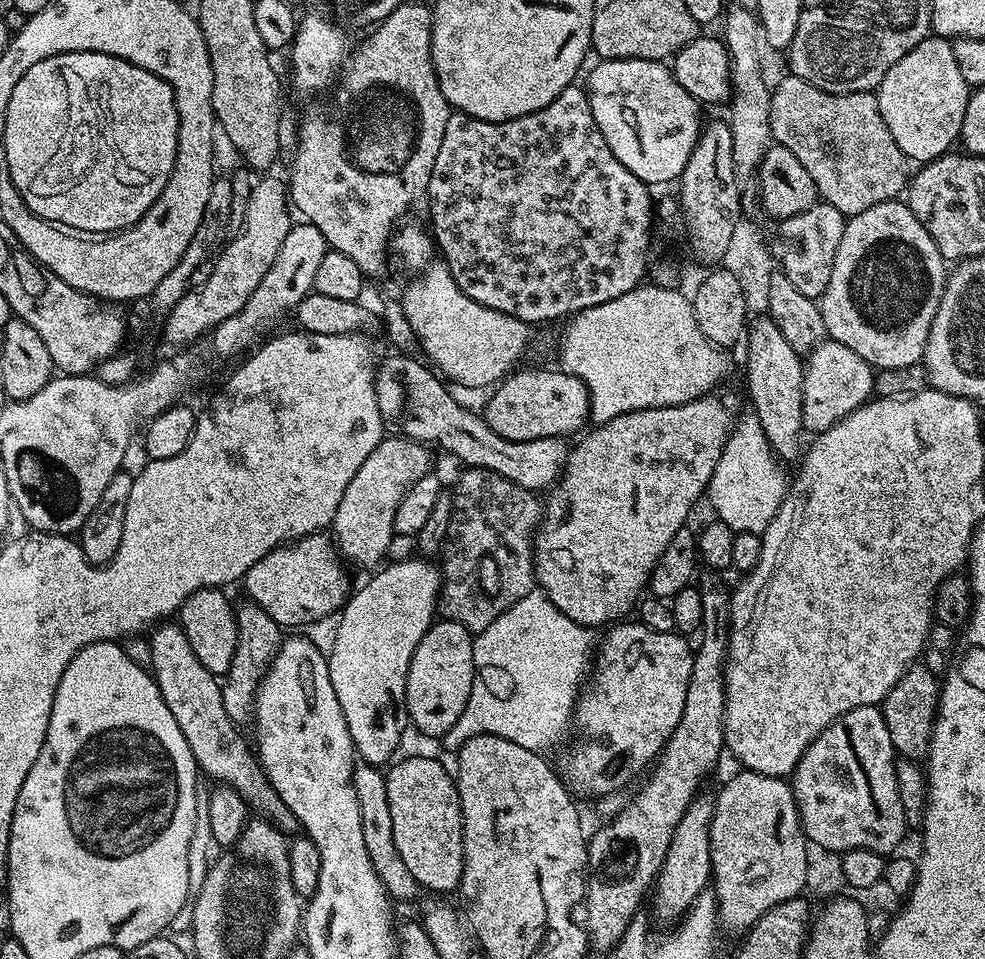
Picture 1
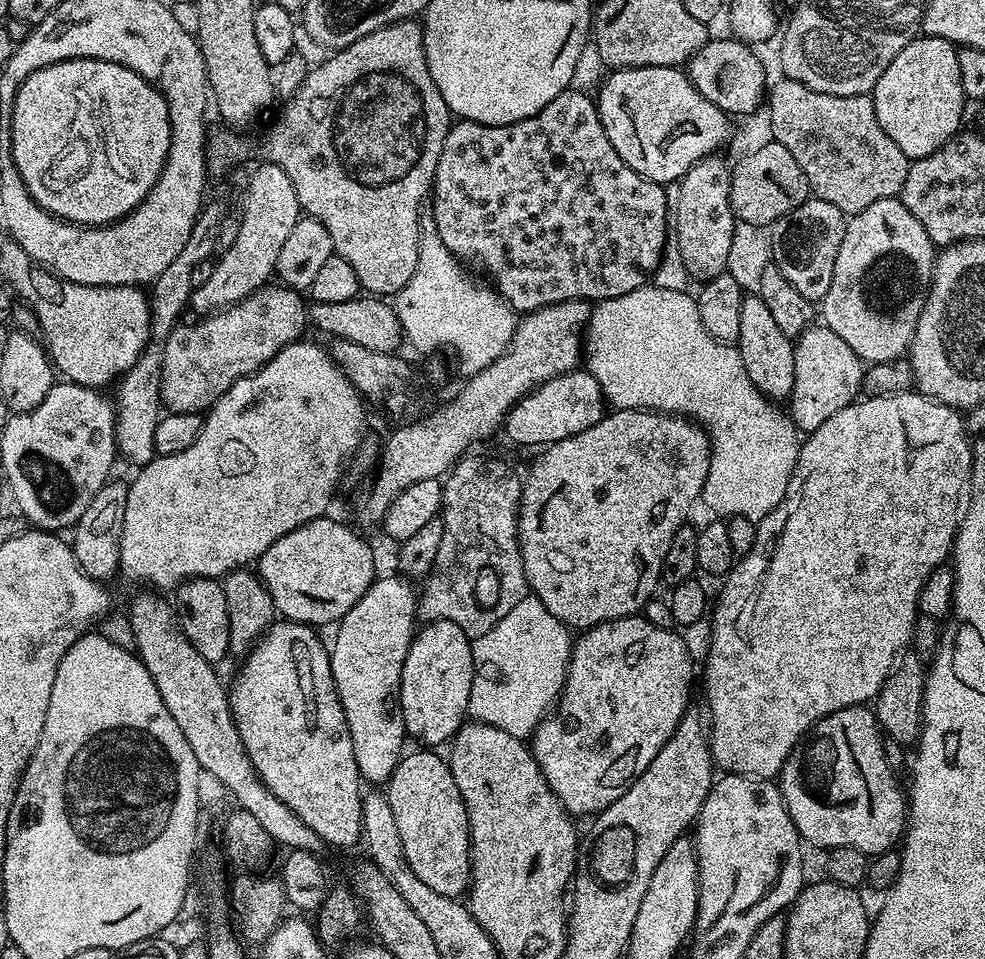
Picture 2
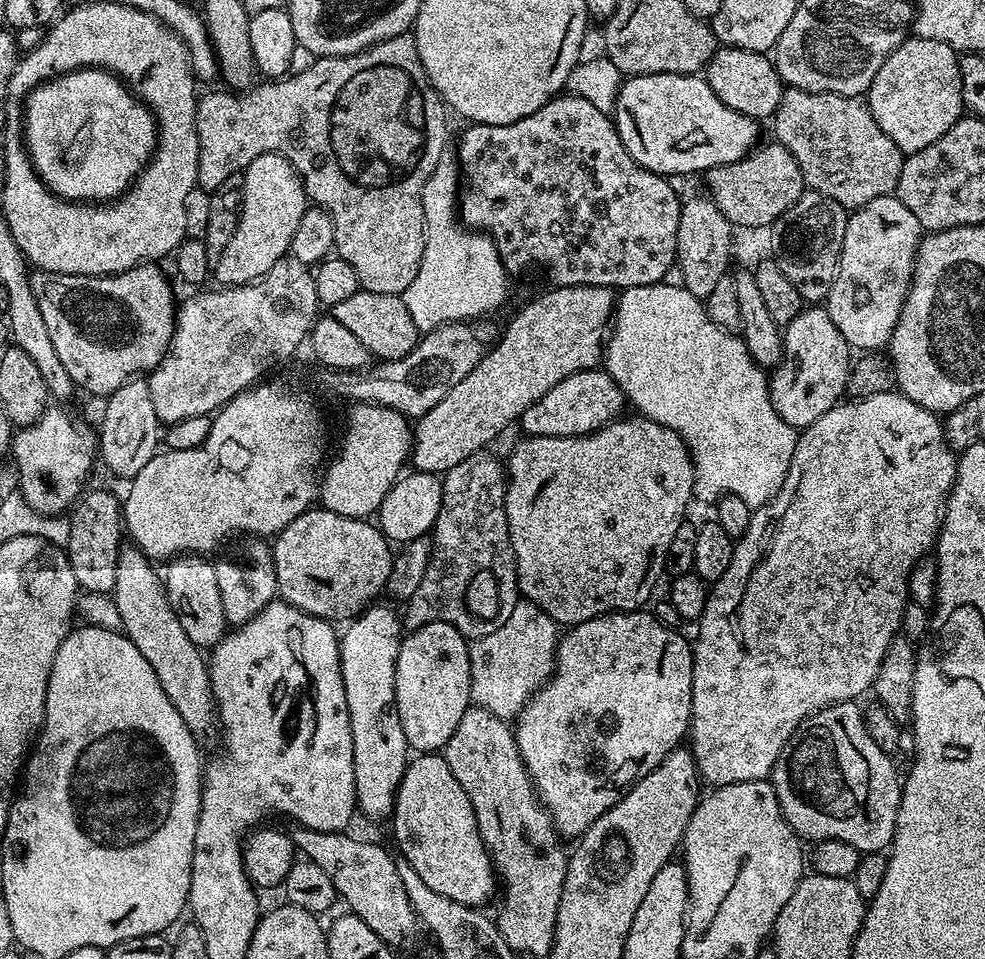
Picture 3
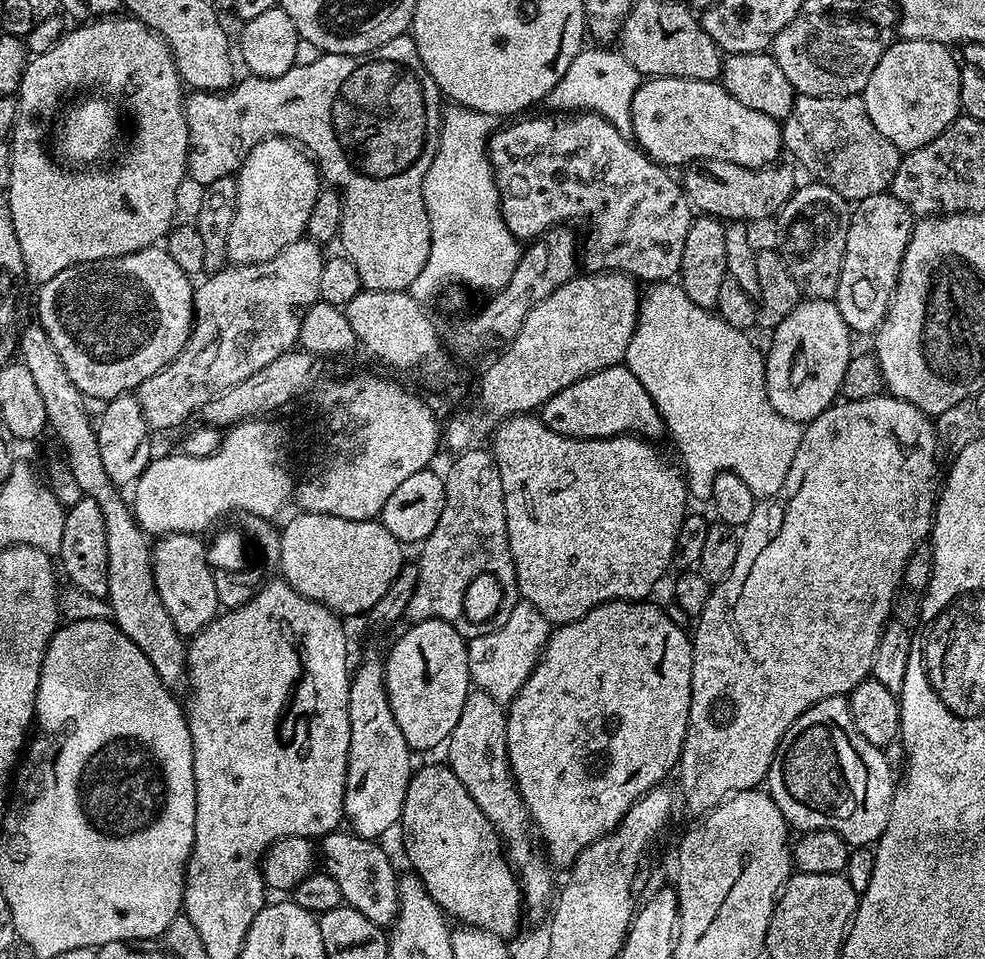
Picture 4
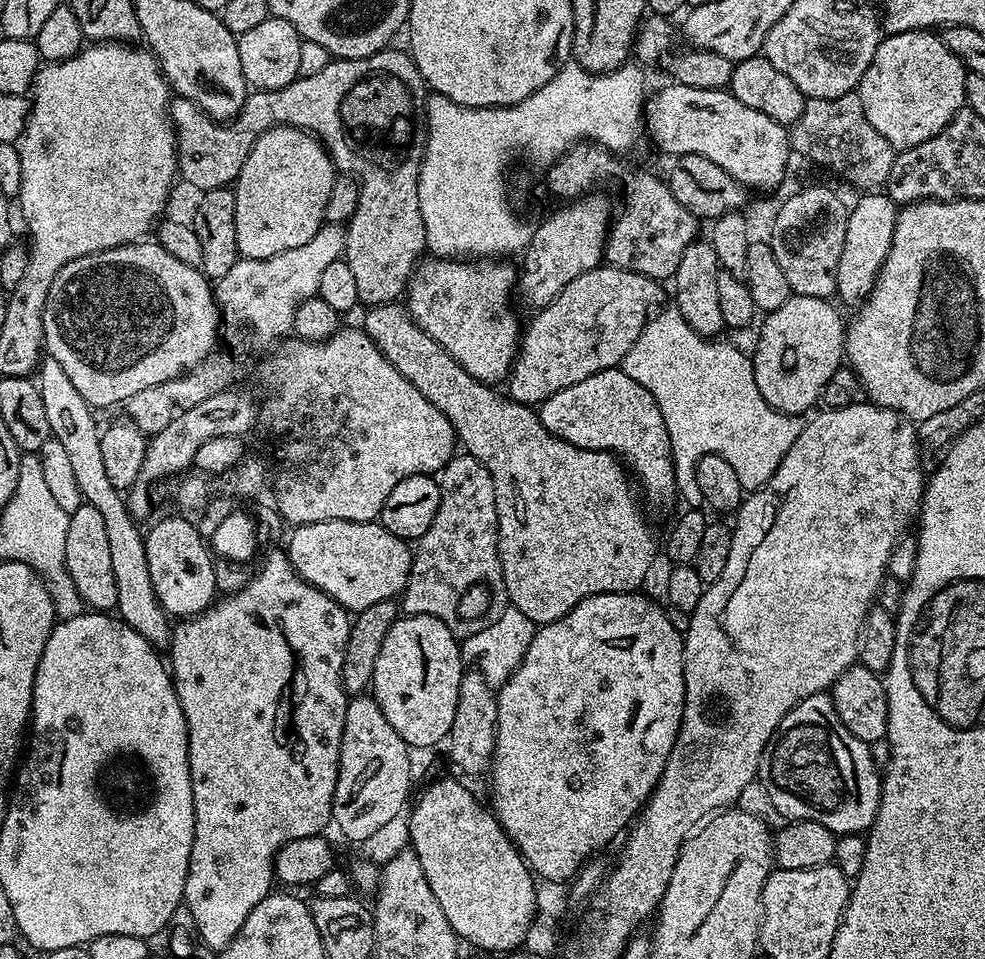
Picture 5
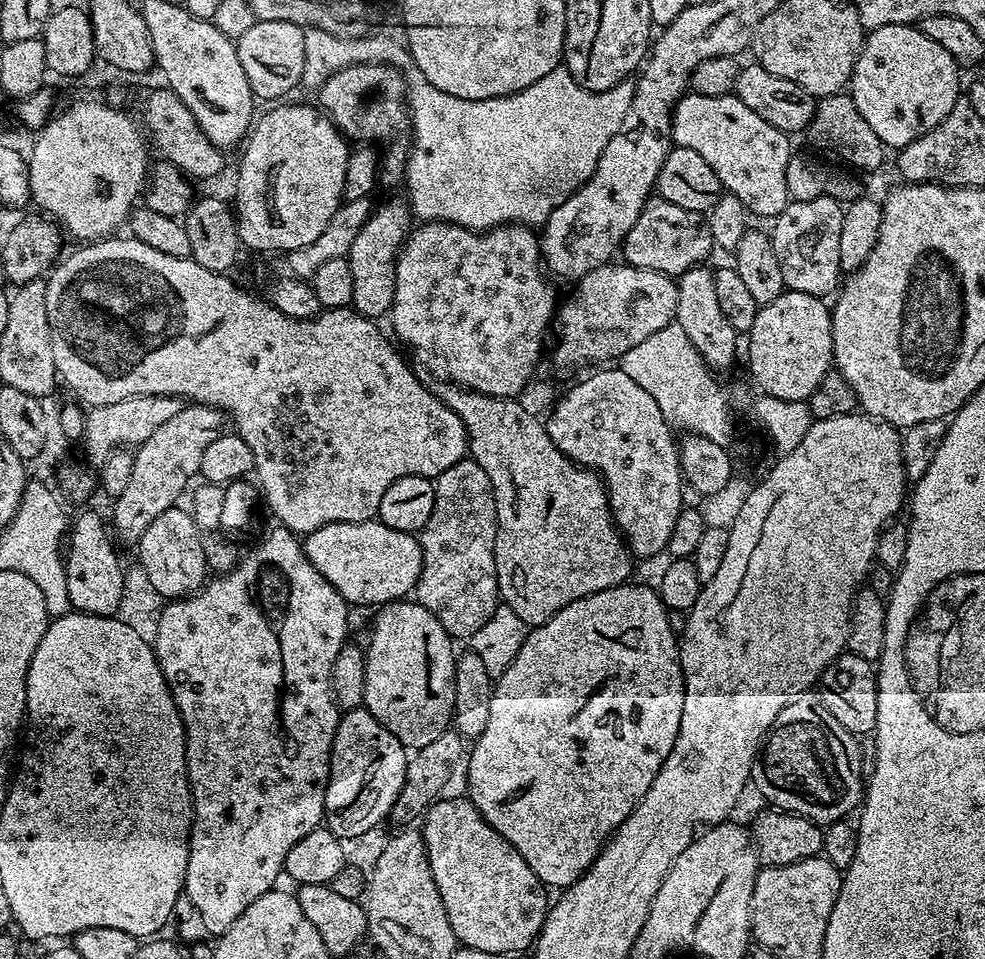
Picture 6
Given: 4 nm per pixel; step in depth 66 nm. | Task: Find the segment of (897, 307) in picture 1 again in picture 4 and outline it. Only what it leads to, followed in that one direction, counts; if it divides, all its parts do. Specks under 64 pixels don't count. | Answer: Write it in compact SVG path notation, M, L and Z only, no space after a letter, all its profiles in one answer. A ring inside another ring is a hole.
M890 191L861 200L851 209L846 254L842 258L842 274L838 278L834 299L838 314L842 314L846 326L853 333L875 333L888 313L888 304L896 289L896 275L900 273L900 263L904 260L913 223L912 212Z

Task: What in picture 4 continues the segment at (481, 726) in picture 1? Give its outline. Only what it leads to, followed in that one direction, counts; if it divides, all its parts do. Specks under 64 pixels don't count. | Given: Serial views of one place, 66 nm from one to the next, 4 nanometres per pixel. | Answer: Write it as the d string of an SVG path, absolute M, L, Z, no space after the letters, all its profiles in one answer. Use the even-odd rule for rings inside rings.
M517 602L510 618L506 618L506 622L498 630L471 637L467 641L471 683L496 700L512 701L516 697L516 691L536 668L537 659L543 653L544 643L548 641L549 635L548 619L533 604Z

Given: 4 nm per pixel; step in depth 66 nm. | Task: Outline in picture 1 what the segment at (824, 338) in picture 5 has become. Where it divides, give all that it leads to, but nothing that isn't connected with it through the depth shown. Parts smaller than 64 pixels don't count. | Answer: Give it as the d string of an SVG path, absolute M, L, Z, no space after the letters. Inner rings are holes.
M828 338L807 353L802 386L802 418L809 433L819 434L830 430L846 414L867 404L874 392L874 369L867 364L850 346Z

